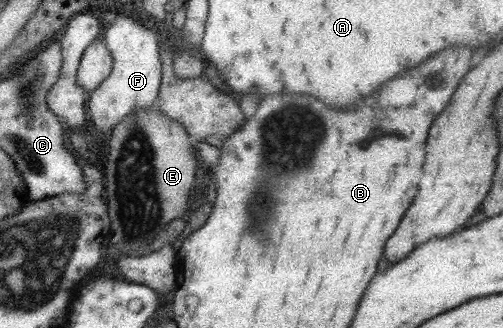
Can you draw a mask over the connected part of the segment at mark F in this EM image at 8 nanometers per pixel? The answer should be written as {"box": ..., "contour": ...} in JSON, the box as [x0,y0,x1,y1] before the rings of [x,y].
{"box":[86,16,162,133],"contour":[[[119,16],[115,21],[102,27],[100,38],[109,50],[112,70],[109,77],[86,97],[87,122],[91,121],[99,131],[103,133],[111,132],[122,119],[125,119],[135,109],[140,109],[140,107],[146,109],[146,107],[156,104],[162,68],[157,47],[157,44],[159,44],[157,41],[158,35],[159,33],[155,33],[155,30],[151,31],[144,26],[140,26],[127,16]]]}

